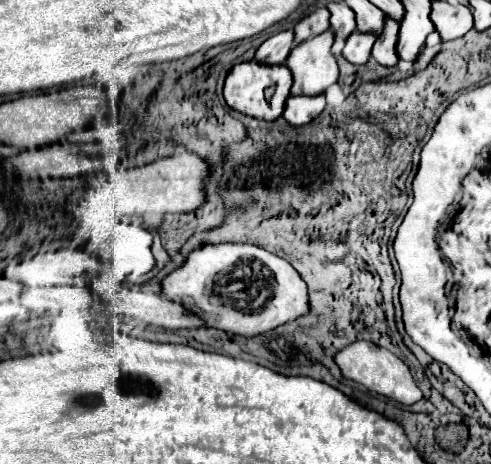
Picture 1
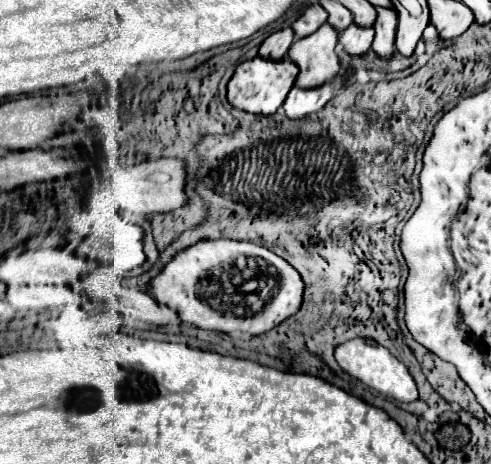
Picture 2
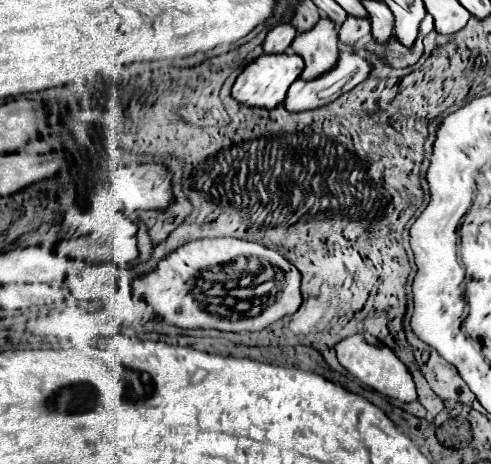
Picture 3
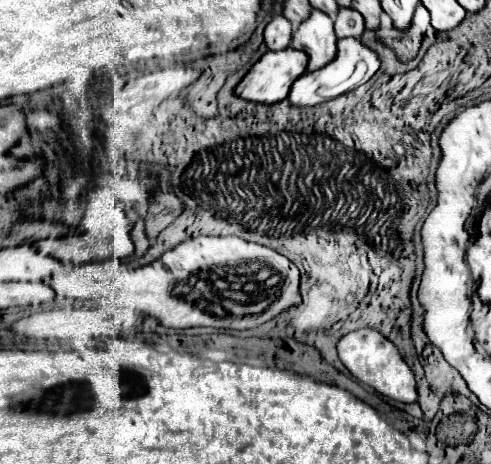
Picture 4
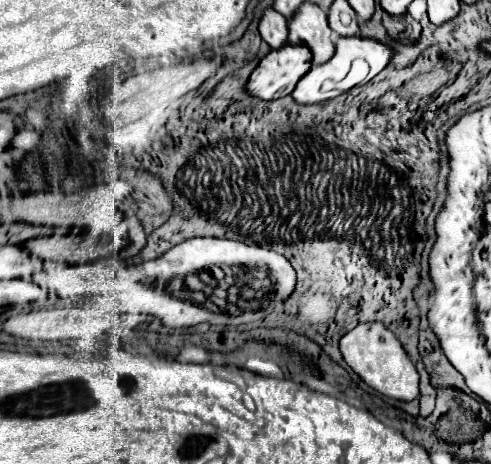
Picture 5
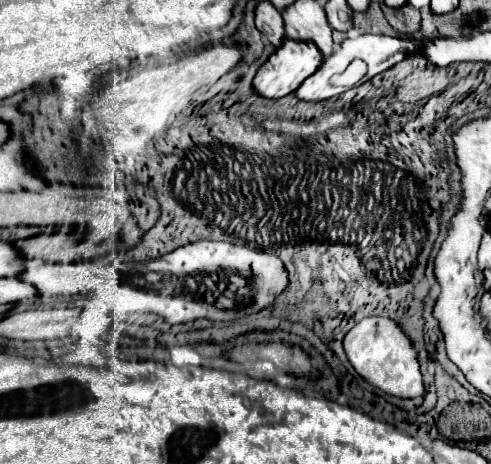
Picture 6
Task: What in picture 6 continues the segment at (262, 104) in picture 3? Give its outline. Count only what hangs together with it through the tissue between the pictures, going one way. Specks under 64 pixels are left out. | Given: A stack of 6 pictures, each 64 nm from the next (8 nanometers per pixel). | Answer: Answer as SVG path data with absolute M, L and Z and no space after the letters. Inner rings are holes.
M284 40L284 44L258 68L252 86L264 98L292 94L304 78L322 64L322 54L310 42Z

